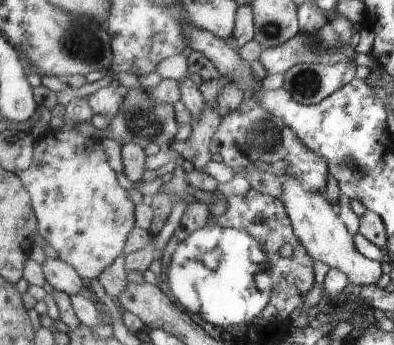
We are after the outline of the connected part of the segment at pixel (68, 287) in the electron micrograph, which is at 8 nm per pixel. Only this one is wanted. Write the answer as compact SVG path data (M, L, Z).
M46 258L43 263L43 274L54 290L67 293L69 296L78 294L84 285L81 274L60 259Z

